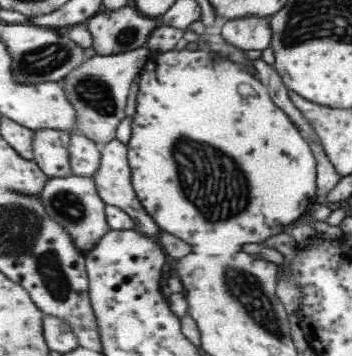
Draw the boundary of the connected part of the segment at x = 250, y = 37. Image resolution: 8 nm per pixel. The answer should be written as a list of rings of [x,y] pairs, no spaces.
[[[244,17],[228,20],[222,27],[221,36],[228,44],[242,51],[260,50],[262,53],[271,48],[273,29],[269,19]]]

